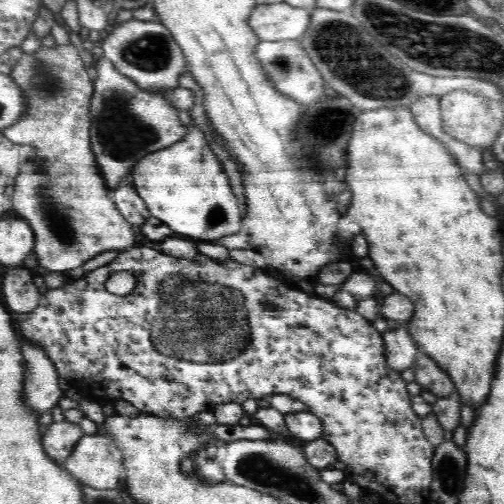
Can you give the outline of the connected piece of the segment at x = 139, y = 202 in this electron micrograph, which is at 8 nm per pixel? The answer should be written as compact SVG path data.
M120 184L118 188L110 192L120 214L132 225L141 226L148 218L148 208L135 187L130 184Z

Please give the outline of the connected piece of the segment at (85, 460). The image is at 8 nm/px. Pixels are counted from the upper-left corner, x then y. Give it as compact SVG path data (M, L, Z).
M98 432L84 434L64 465L82 485L98 490L118 488L125 472L123 455L115 442Z

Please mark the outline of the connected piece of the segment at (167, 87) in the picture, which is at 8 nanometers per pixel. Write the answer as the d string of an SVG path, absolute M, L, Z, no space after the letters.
M131 19L118 25L111 25L101 46L103 56L127 76L134 84L144 90L171 91L179 86L180 76L187 71L188 63L183 50L169 30L155 20Z

